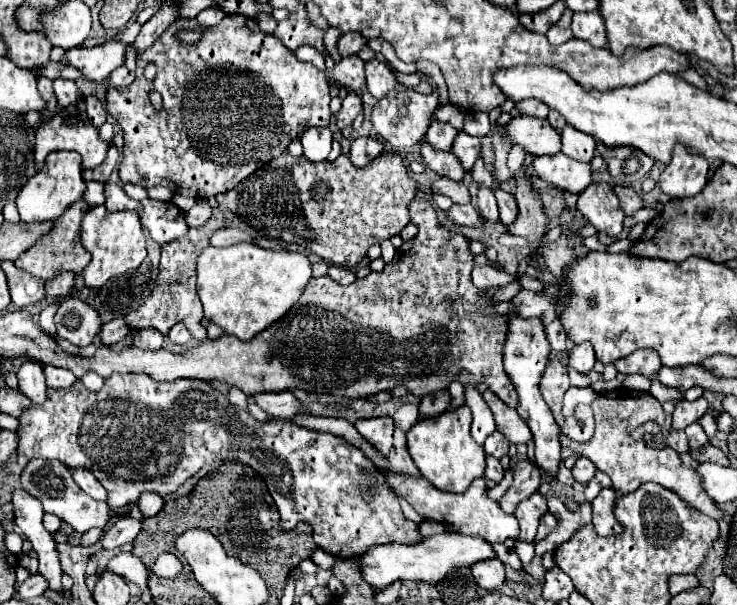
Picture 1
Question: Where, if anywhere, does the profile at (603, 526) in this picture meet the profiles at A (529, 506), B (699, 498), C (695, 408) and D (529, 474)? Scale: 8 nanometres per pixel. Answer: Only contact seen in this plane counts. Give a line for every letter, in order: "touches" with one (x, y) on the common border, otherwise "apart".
A: apart
B: touches (615, 490)
C: apart
D: apart

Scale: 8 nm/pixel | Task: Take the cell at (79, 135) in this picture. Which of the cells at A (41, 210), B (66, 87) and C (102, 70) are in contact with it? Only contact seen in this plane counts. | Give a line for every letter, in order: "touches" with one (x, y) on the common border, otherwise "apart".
A: touches (64, 150)
B: touches (69, 104)
C: apart

